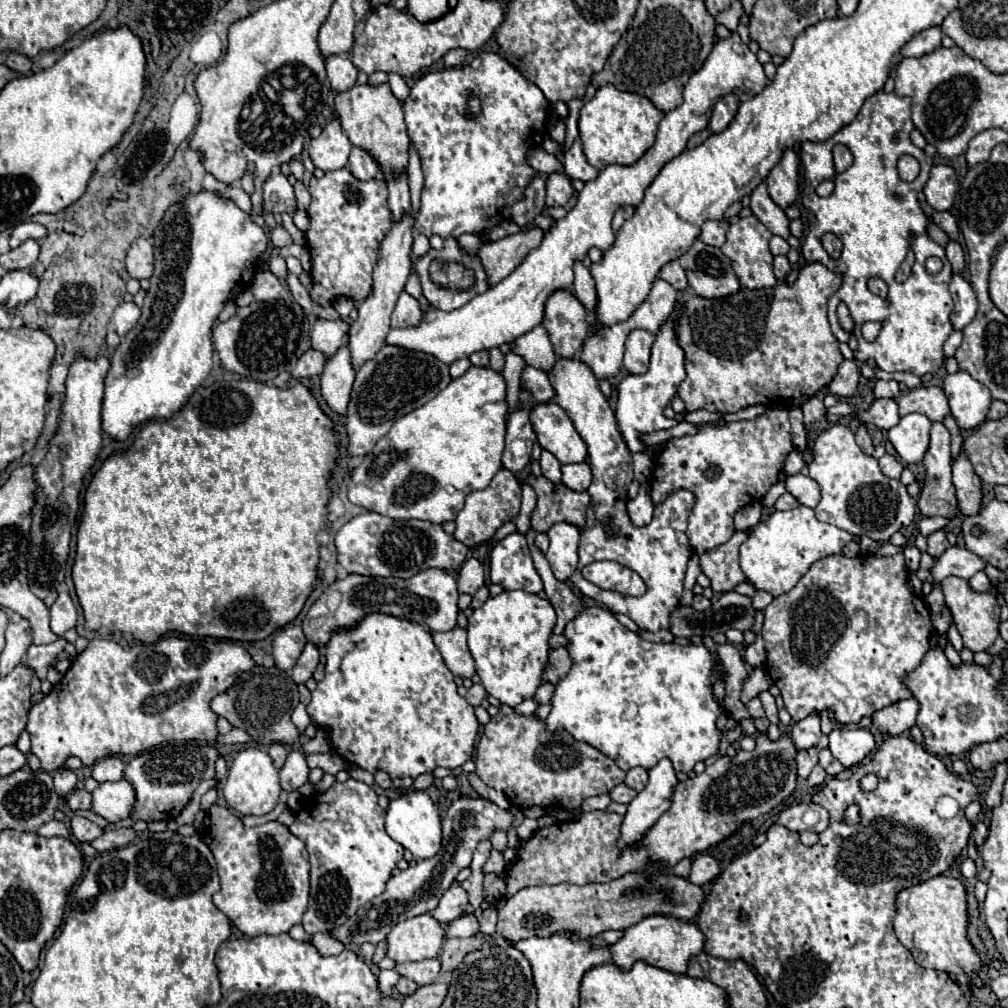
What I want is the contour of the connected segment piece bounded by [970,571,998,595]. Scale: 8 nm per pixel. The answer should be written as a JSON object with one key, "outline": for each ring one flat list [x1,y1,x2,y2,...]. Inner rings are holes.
{"outline":[[984,571,976,573,976,575,970,579,970,585,972,585,972,589,974,589,974,591,992,591,994,595,998,593,998,591,996,591,996,587,988,581,988,577,986,577,986,573,984,573]]}

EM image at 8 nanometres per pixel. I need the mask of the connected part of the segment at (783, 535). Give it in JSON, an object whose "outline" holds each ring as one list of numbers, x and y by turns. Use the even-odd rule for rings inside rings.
{"outline":[[800,505,792,511,774,511,770,517,750,529,748,539,740,547,740,567,756,589,764,589,778,597,788,593,816,559,840,553,840,549,852,539,854,537,850,533,818,521,810,507]]}

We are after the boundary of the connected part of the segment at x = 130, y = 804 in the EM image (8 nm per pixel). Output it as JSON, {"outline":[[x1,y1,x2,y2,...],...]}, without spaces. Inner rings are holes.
{"outline":[[106,781,96,787,92,793,92,809,108,819,110,823,118,823,120,819,126,819,136,803,136,791,130,785,130,781]]}

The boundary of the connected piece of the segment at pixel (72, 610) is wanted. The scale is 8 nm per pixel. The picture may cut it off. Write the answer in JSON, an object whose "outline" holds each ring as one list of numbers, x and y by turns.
{"outline":[[60,593,54,605,50,607,50,627,56,635,64,635,68,629,76,625,76,607,68,593]]}

